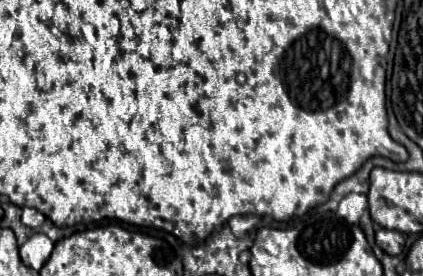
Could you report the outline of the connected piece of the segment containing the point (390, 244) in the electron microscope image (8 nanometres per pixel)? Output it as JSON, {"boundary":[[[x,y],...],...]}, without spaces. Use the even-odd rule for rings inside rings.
{"boundary":[[[378,229],[376,231],[376,245],[386,251],[388,255],[400,255],[404,249],[404,237],[398,231],[390,229]]]}

